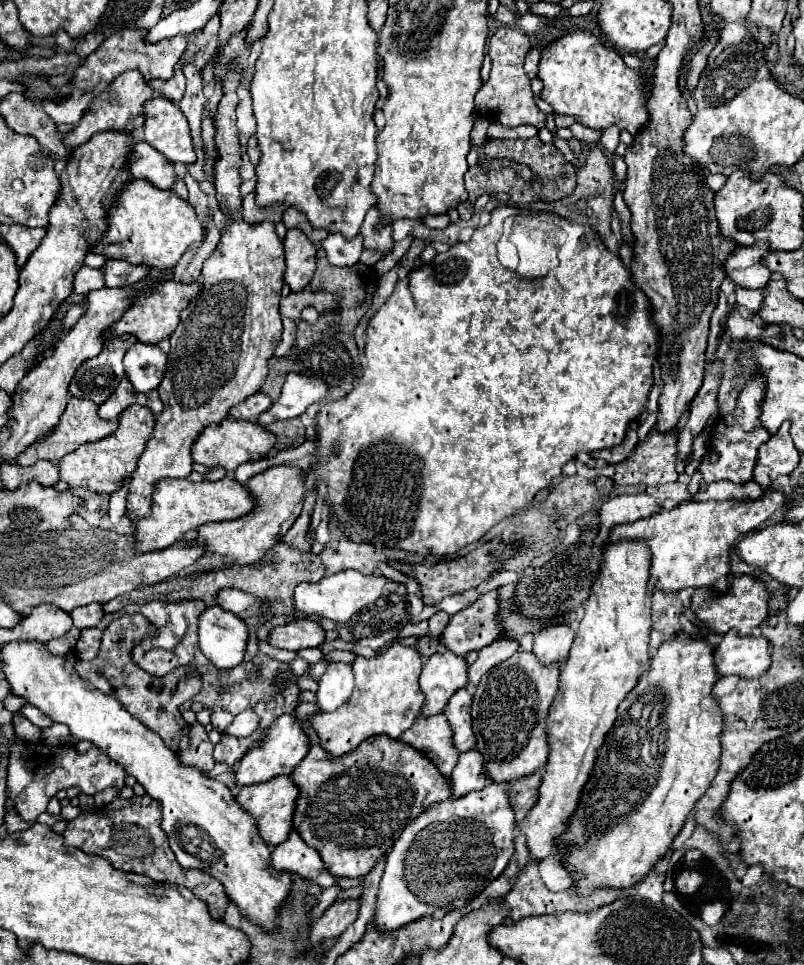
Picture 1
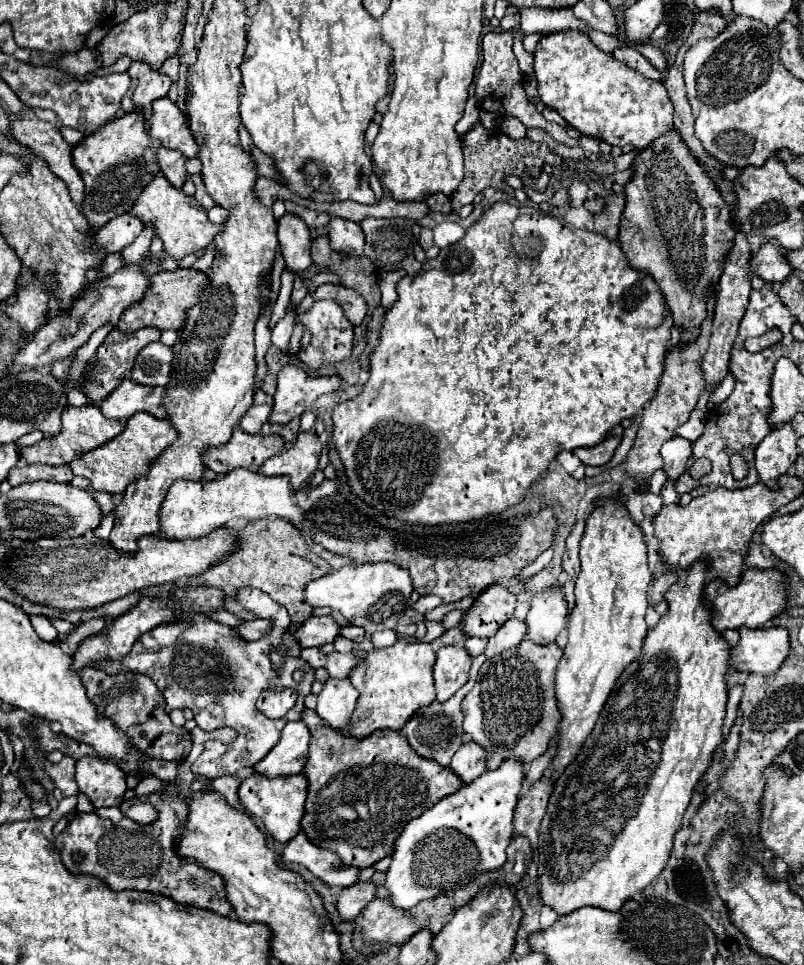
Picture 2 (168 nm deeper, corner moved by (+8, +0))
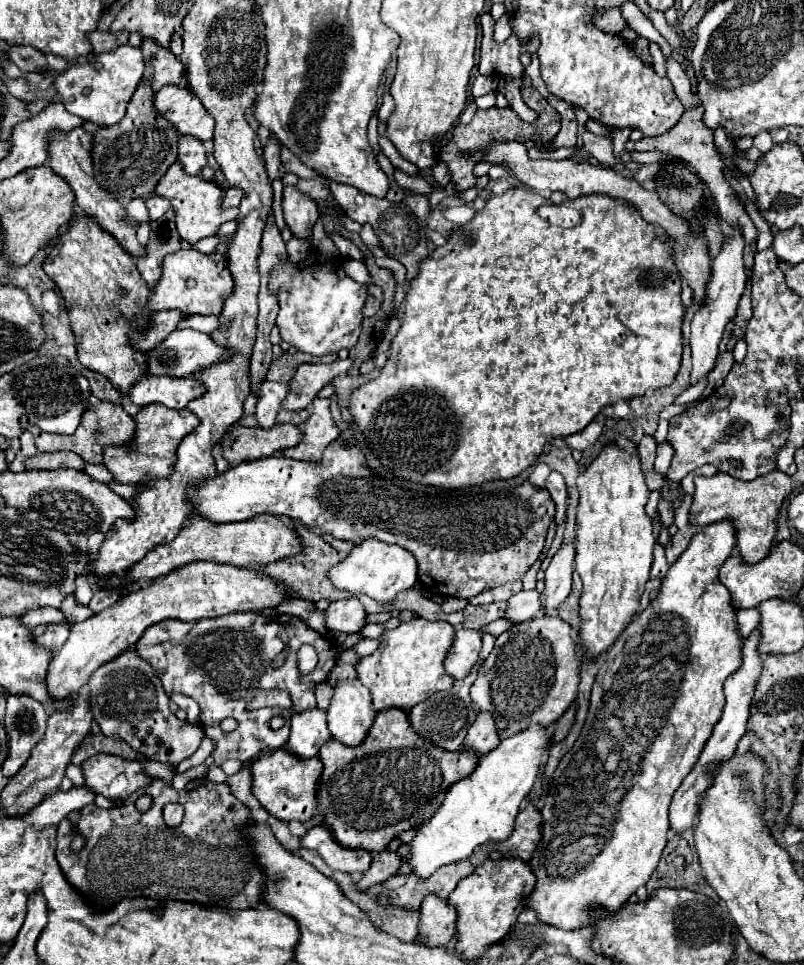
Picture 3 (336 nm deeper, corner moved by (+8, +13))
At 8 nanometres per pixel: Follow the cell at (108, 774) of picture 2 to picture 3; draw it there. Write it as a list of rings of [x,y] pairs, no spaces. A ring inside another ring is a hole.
[[[96,753],[80,767],[86,787],[98,795],[104,795],[106,799],[126,799],[138,787],[150,783],[150,777],[142,771],[142,763],[128,761],[118,755]]]

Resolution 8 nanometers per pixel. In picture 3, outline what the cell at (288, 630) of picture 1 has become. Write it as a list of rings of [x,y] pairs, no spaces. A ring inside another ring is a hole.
[[[358,599],[332,601],[328,605],[328,609],[324,611],[324,619],[326,619],[328,631],[354,633],[354,631],[360,631],[364,627],[366,611]]]

